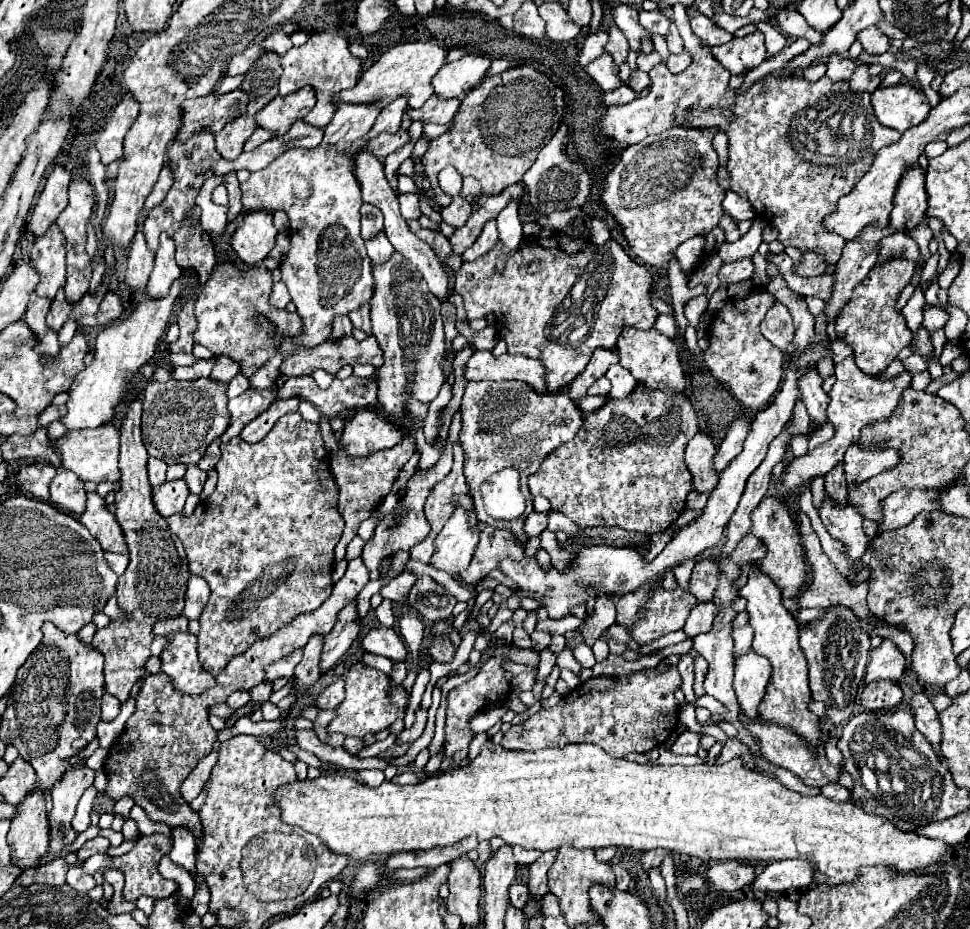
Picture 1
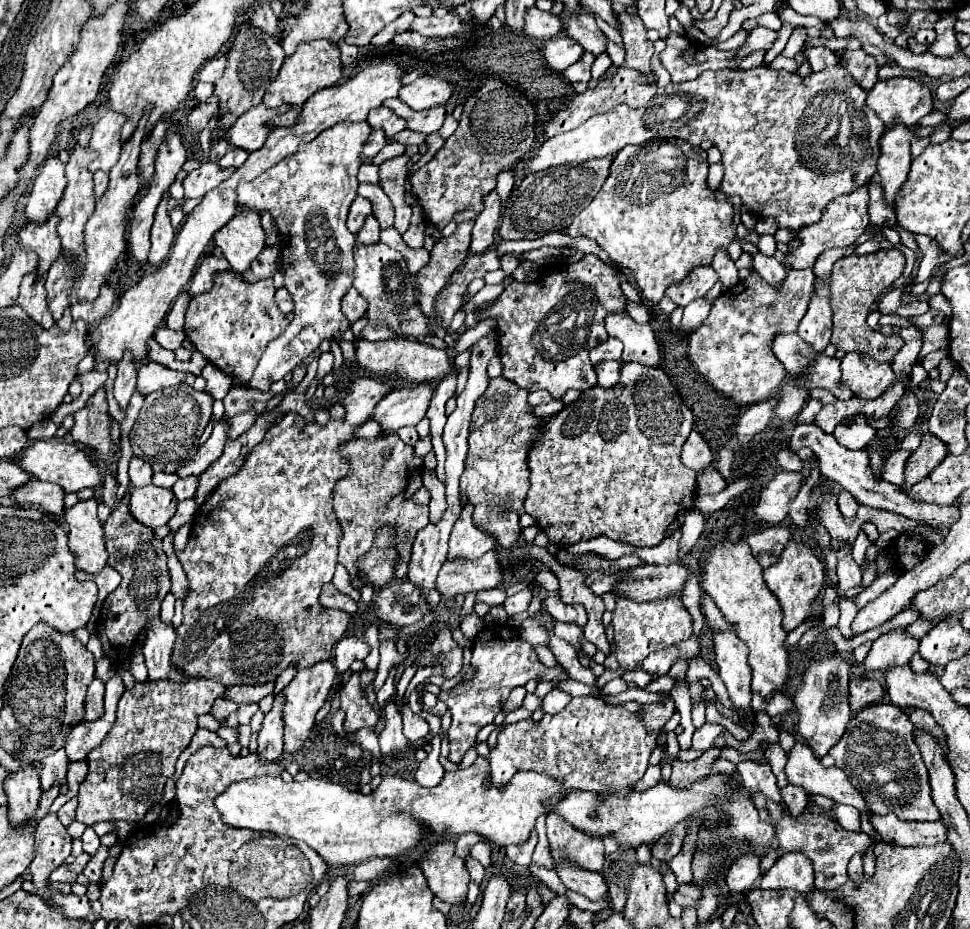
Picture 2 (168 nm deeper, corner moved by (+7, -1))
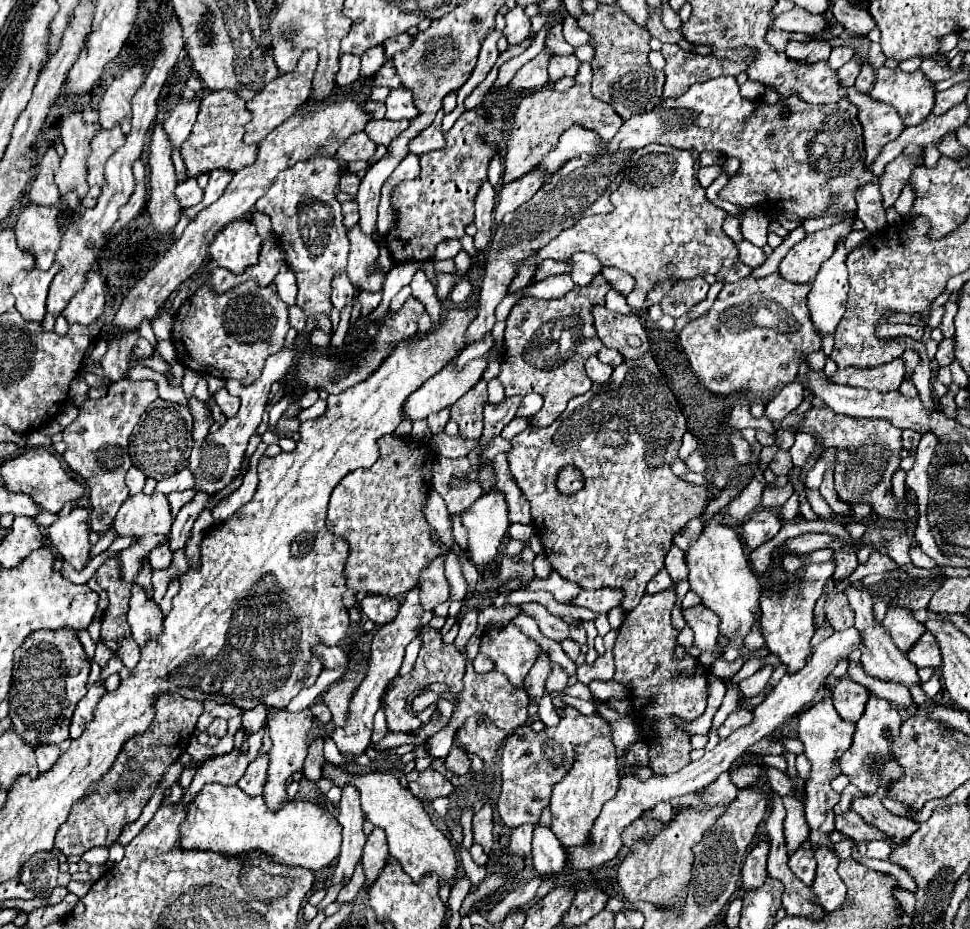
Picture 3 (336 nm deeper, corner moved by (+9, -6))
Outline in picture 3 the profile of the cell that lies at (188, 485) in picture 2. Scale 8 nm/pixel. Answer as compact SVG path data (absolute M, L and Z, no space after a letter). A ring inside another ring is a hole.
M189 488L189 490L185 490L185 492L173 492L173 494L169 494L167 500L169 500L169 504L171 504L171 514L175 516L175 514L181 510L183 504L187 504L187 502L193 500L193 496L195 496L195 490L193 490L193 488Z

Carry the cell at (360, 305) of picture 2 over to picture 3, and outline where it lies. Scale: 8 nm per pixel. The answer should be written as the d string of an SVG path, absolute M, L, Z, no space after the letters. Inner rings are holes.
M347 274L335 276L333 280L333 292L331 292L331 302L337 310L343 310L347 304L353 304L355 300L355 286L349 282Z

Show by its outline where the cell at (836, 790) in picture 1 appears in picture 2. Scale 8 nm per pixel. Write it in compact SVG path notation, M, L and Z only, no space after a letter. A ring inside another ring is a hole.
M835 805L833 807L833 813L837 815L837 821L845 829L849 829L849 831L861 831L861 821L859 821L861 813L857 809L851 809L847 805Z

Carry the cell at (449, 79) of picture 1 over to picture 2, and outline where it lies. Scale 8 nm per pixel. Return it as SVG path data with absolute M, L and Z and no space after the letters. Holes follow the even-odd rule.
M419 77L417 81L399 89L397 99L407 103L413 111L423 111L435 105L445 105L453 93L453 85L439 77Z

